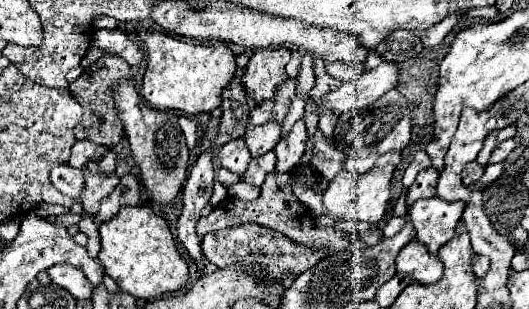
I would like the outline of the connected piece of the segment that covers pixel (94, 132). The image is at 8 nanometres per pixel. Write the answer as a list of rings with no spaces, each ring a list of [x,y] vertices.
[[[104,54],[92,66],[88,66],[88,70],[78,80],[69,85],[69,92],[84,108],[84,114],[74,130],[76,140],[92,140],[92,142],[104,144],[104,146],[116,146],[120,142],[124,130],[116,116],[111,86],[114,82],[118,82],[130,74],[132,74],[132,68],[126,60],[122,60],[120,56],[114,56],[114,54]]]

